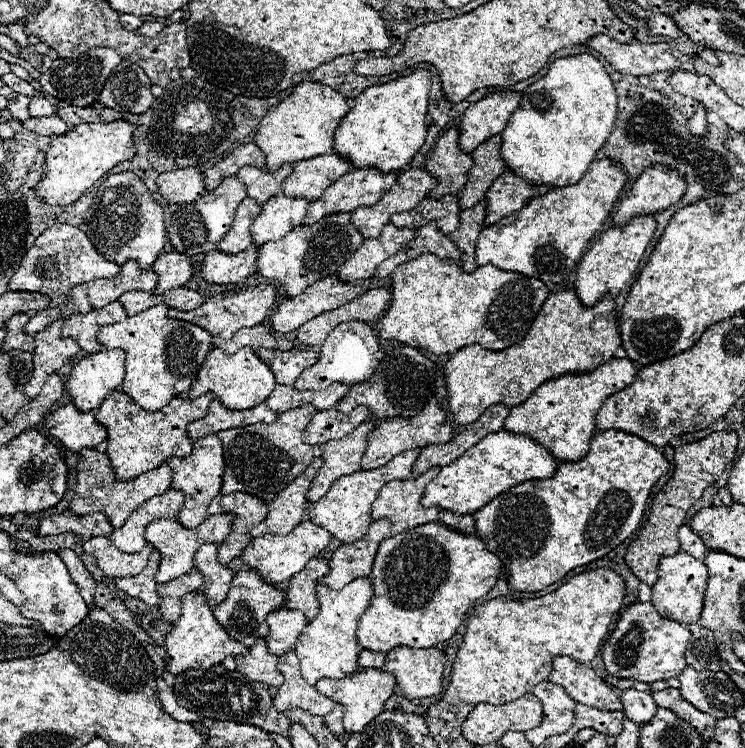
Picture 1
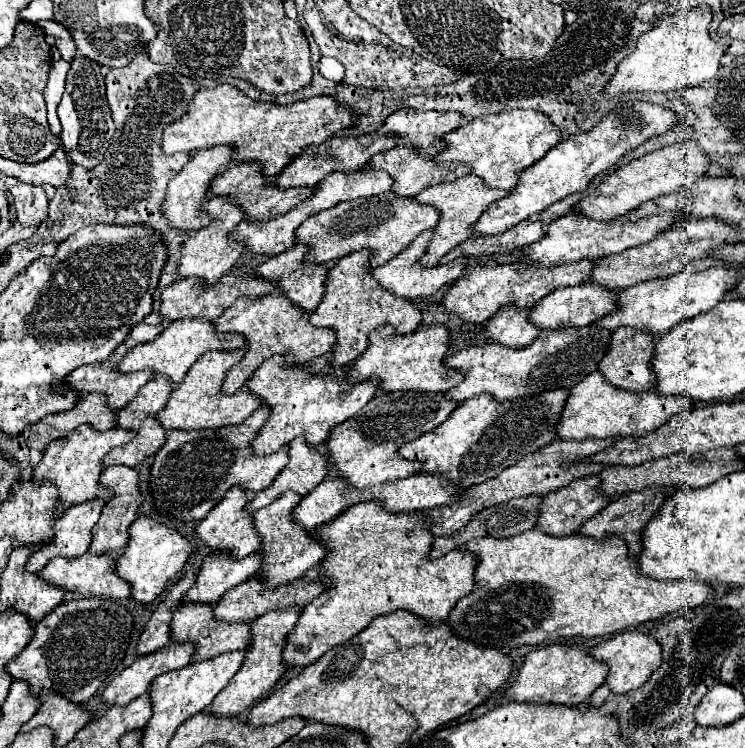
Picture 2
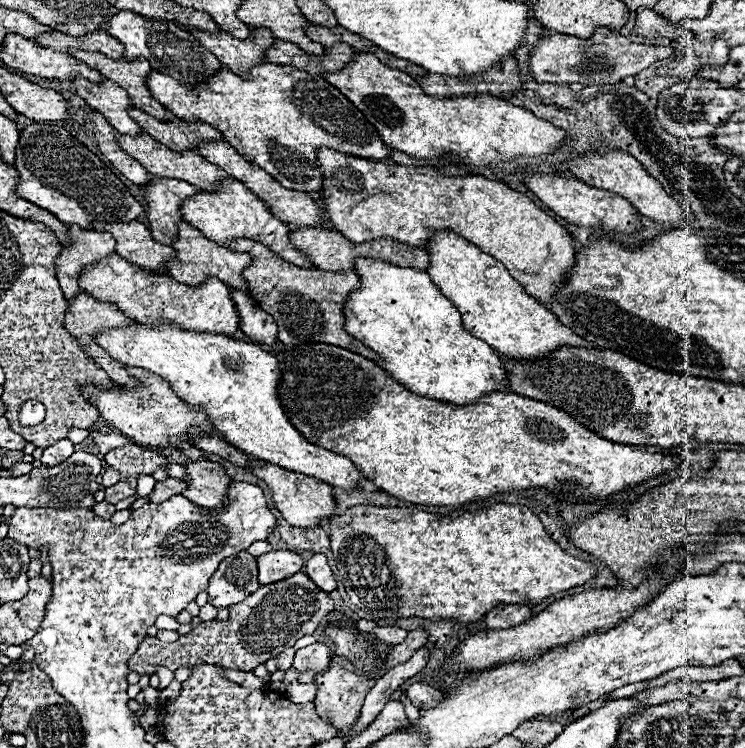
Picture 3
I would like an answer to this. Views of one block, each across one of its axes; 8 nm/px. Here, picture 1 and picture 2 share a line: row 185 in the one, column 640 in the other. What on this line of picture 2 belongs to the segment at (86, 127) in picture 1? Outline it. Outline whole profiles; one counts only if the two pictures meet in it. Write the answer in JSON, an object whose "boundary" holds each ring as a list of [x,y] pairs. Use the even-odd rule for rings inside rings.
{"boundary":[[[698,6],[688,12],[664,16],[664,20],[640,36],[634,52],[618,64],[616,74],[606,82],[604,94],[624,96],[636,92],[668,92],[700,86],[716,76],[724,48],[710,36],[710,8]]]}

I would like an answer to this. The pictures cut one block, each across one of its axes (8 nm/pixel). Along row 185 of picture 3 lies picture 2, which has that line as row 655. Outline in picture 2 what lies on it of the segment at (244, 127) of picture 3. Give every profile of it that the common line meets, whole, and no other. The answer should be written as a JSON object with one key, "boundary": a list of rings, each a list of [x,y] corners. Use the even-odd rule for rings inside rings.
{"boundary":[[[362,502],[344,510],[334,520],[312,532],[314,540],[326,548],[326,556],[320,562],[320,578],[326,588],[316,596],[300,614],[296,628],[288,634],[286,646],[282,652],[282,664],[288,670],[304,668],[316,662],[330,648],[346,642],[364,630],[374,618],[390,614],[396,610],[406,610],[422,618],[426,624],[440,624],[448,618],[448,612],[454,604],[464,598],[474,588],[474,556],[464,550],[452,550],[438,560],[428,560],[430,546],[434,536],[430,534],[430,520],[420,512],[392,514],[382,508],[380,502]]]}

